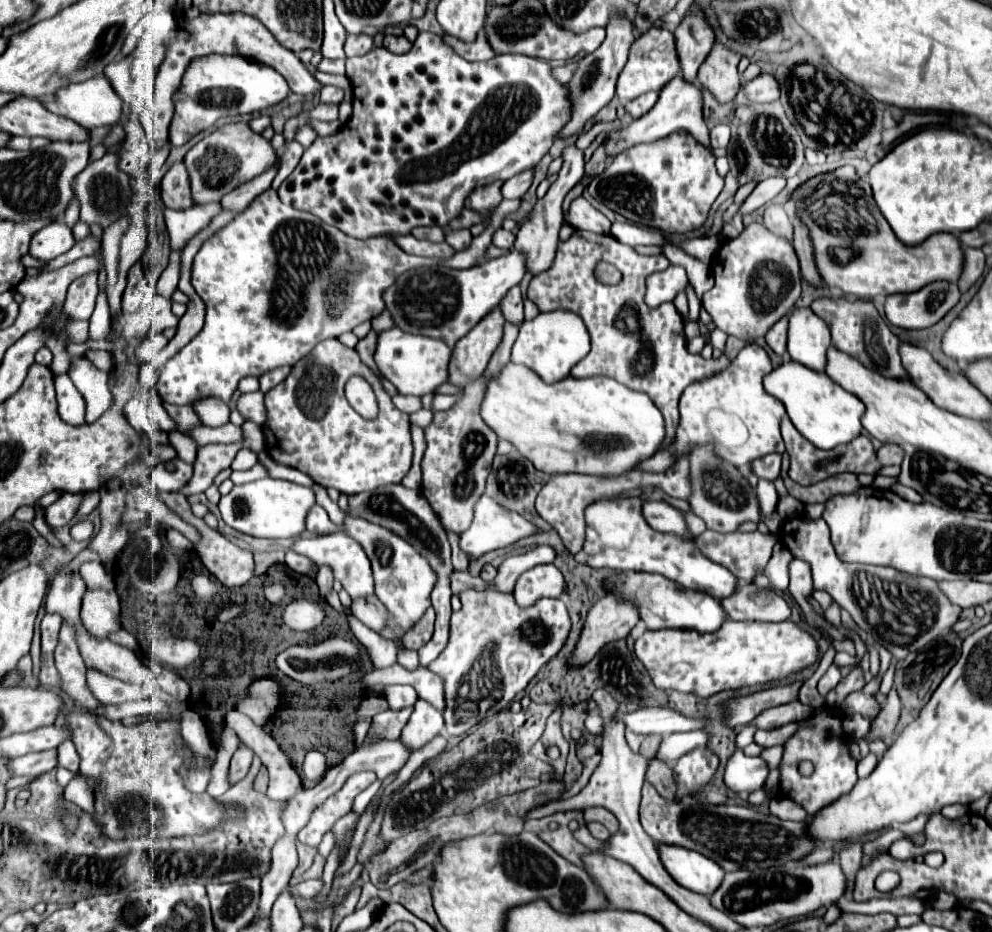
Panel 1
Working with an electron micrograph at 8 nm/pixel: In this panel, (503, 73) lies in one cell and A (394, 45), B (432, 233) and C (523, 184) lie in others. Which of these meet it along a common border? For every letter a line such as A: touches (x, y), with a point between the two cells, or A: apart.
A: touches (397, 52)
B: touches (426, 225)
C: touches (518, 173)

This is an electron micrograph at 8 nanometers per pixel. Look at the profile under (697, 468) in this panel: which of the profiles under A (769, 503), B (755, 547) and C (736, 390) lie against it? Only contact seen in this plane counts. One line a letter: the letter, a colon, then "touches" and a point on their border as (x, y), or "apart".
A: touches (758, 504)
B: touches (720, 532)
C: touches (715, 455)

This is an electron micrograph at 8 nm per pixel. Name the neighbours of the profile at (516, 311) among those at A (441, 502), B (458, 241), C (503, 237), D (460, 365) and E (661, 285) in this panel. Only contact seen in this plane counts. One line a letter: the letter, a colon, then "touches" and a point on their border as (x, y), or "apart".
A: touches (512, 322)
B: apart
C: apart
D: touches (501, 313)
E: apart

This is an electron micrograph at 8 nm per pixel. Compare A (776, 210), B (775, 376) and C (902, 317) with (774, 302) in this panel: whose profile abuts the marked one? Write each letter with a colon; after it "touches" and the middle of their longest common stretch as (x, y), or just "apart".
A: touches (774, 232)
B: apart
C: apart

